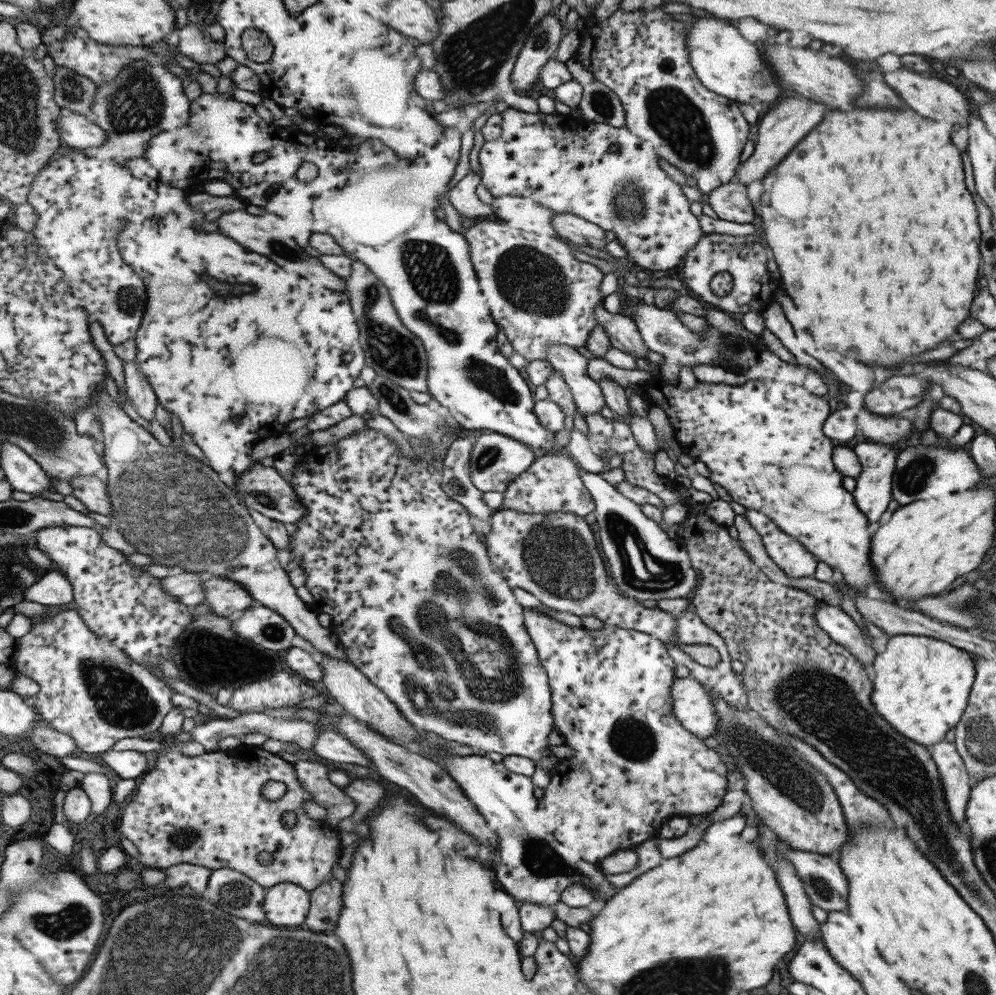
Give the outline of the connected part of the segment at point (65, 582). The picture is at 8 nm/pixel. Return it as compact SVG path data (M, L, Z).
M60 569L47 570L41 580L25 589L23 598L49 607L69 604L74 600L74 588L66 573Z

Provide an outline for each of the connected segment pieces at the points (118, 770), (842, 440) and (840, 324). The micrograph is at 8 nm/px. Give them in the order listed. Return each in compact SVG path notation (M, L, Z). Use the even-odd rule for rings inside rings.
M107 750L100 754L104 766L110 767L122 779L139 780L149 769L149 760L143 752Z
M843 406L838 411L829 413L821 425L822 433L833 442L845 445L854 436L859 437L854 415L853 406Z
M855 108L847 112L829 110L823 114L823 120L799 140L791 152L774 166L760 180L763 192L759 198L760 229L765 238L765 244L771 249L773 260L780 274L779 282L795 305L793 318L797 328L805 330L805 335L794 335L797 346L807 355L816 359L829 374L849 386L850 390L865 395L873 382L872 366L893 366L897 362L909 360L919 352L925 352L939 342L947 340L957 324L968 316L969 304L975 292L975 278L979 268L979 228L978 214L971 196L963 184L963 168L960 155L966 150L967 118L965 124L957 124L958 141L952 141L956 134L951 130L949 122L933 122L915 114L913 110L875 110L875 108Z

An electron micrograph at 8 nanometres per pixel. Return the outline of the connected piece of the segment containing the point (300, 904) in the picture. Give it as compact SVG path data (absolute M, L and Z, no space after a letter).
M282 882L272 886L266 894L266 918L272 925L305 927L312 905L312 893L299 883Z

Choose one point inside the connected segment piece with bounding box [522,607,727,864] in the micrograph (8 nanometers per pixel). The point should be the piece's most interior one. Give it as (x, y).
(633, 766)

